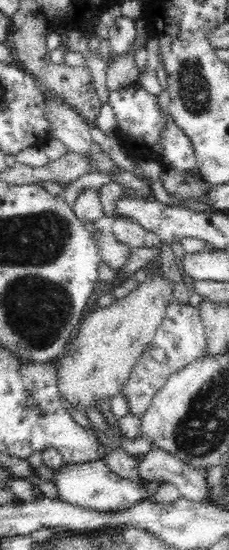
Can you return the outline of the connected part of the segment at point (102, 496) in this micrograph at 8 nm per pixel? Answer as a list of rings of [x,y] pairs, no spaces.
[[[101,459],[76,465],[64,465],[54,472],[54,487],[59,499],[66,503],[98,512],[119,512],[142,500],[150,500],[157,492],[159,482],[148,480],[140,485],[116,475]]]

